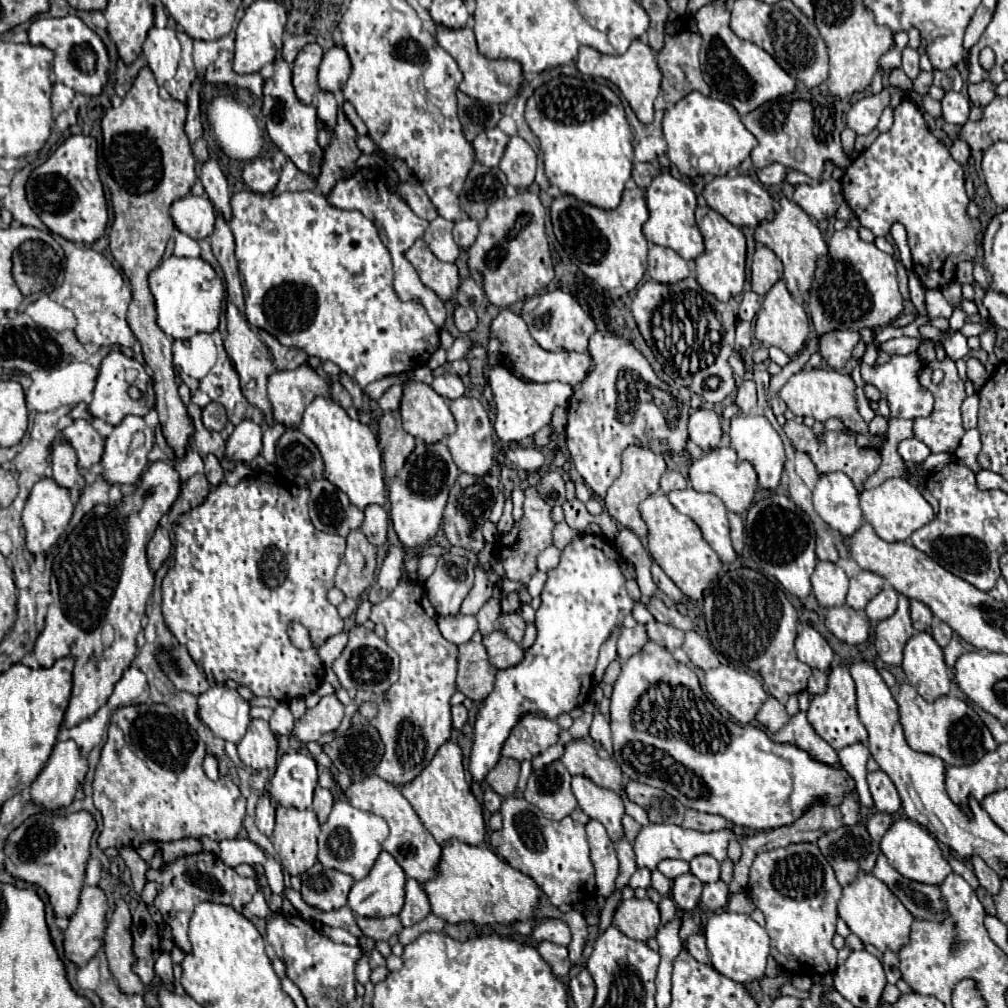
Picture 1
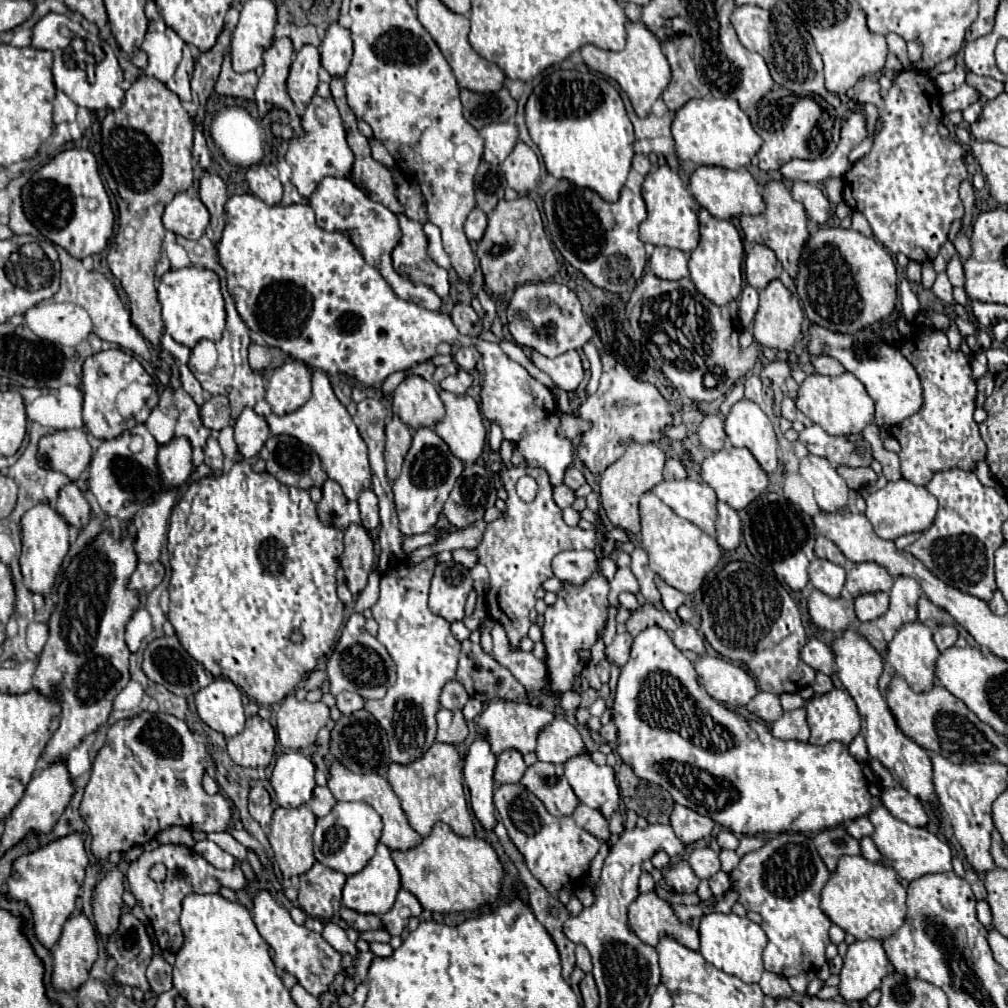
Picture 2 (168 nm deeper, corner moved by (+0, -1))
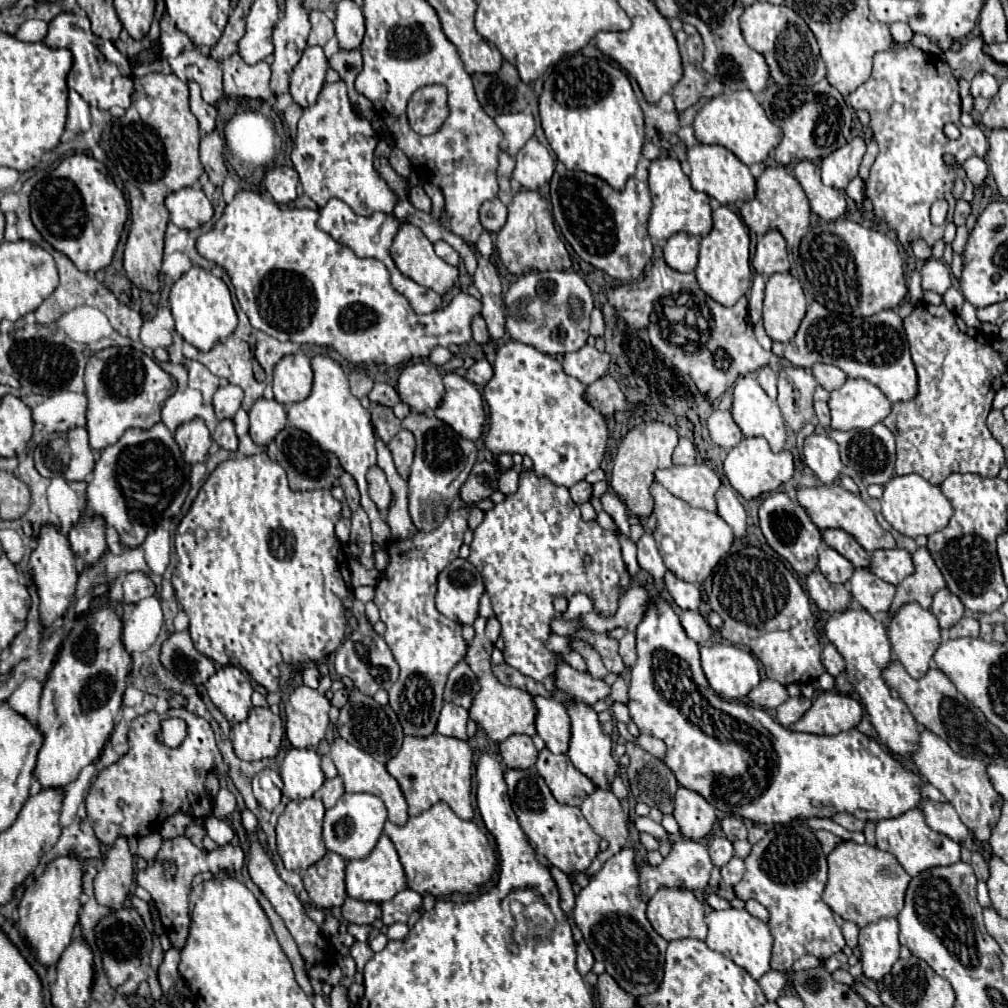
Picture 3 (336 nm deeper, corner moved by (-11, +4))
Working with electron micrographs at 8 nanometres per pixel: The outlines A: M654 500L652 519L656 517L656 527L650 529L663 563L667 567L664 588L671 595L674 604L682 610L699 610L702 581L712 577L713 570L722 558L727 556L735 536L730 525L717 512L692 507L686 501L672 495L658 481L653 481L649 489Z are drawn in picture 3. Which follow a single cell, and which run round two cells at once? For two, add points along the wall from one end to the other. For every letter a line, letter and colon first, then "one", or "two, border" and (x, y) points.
A: two, border (667, 570), (671, 570), (683, 580), (700, 585)

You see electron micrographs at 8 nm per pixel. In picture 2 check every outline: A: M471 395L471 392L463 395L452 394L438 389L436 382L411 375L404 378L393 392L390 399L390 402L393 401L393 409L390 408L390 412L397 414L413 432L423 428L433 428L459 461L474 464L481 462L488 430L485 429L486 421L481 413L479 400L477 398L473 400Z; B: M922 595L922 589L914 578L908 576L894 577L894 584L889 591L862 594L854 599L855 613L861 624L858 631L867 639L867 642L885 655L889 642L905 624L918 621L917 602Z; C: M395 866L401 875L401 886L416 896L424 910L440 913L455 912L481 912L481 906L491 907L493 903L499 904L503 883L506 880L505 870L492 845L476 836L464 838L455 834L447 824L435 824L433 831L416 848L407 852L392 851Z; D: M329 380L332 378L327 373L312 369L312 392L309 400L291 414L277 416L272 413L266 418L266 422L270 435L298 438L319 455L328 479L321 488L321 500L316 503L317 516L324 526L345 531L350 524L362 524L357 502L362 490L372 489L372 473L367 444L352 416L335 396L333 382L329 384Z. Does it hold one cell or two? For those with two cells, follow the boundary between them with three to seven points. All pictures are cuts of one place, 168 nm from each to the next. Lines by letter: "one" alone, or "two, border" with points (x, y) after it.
A: two, border (439, 389), (438, 396), (445, 412), (444, 416), (433, 428)
B: two, border (888, 593), (889, 602), (887, 609), (871, 621), (861, 623)
C: one
D: two, border (328, 479), (332, 479), (349, 500), (357, 501)

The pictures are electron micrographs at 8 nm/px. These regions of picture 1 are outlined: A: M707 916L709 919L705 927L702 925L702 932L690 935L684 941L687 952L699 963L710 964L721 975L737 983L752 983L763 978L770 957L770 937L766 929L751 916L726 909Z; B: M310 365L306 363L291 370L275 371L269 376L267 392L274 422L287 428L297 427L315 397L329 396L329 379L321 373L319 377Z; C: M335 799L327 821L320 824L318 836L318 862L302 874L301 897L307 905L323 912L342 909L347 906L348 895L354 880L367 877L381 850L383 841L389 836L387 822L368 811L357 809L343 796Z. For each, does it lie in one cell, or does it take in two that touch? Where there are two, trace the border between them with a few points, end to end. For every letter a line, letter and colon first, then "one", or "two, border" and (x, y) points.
A: two, border (702, 932), (706, 948), (710, 963)
B: one
C: two, border (318, 862), (328, 868), (334, 868), (346, 873), (353, 880)

